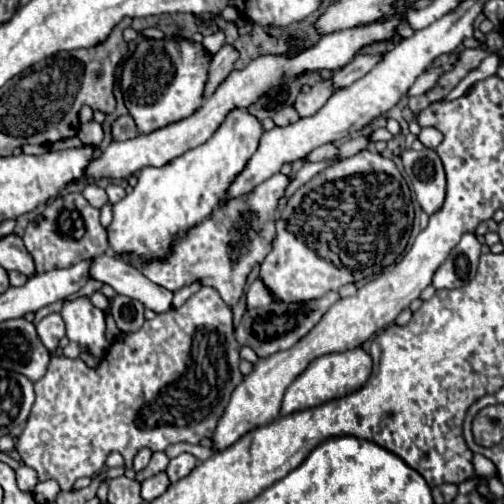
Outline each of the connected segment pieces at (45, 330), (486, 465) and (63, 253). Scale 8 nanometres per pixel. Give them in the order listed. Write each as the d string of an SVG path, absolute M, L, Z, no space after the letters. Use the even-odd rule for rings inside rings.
M49 313L47 317L43 317L39 323L37 323L37 333L43 341L43 345L55 353L57 347L59 347L59 341L65 337L65 323L63 323L63 317L59 313Z
M475 455L473 457L473 467L475 467L475 475L479 477L479 479L485 479L485 481L489 481L491 477L495 477L495 465L487 459L487 457L483 457L483 455Z
M67 193L51 199L45 209L27 225L23 243L35 261L35 275L71 267L83 259L109 251L107 231L99 223L99 209L91 207L81 193Z

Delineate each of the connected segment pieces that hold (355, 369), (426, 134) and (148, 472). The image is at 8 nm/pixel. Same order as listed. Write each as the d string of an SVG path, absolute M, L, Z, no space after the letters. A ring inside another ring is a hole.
M361 347L345 351L345 353L329 353L329 355L317 357L285 391L281 415L285 417L295 411L311 409L311 407L329 403L333 399L339 399L343 395L349 395L351 391L357 391L359 387L363 387L363 383L367 383L369 375L371 375L371 357Z
M425 127L421 133L419 133L419 141L429 147L429 149L435 149L441 141L443 141L443 133L433 129L433 127Z
M153 453L151 463L147 465L147 469L137 473L137 481L143 481L143 479L147 479L147 477L157 475L159 471L165 471L165 469L167 469L167 463L169 463L169 457L167 457L165 453Z

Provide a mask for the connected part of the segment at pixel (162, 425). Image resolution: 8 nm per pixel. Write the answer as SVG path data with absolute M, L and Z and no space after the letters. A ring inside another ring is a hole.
M201 287L183 307L159 313L153 321L145 321L139 331L121 335L121 339L109 347L97 369L89 369L81 359L53 355L47 373L35 383L37 401L19 437L17 451L23 463L37 471L39 481L55 479L61 491L69 491L79 477L93 477L99 473L111 451L119 451L125 457L127 469L131 469L135 455L143 447L165 451L175 443L211 439L227 409L231 391L243 381L239 351L241 347L233 335L231 307L223 303L215 289Z

